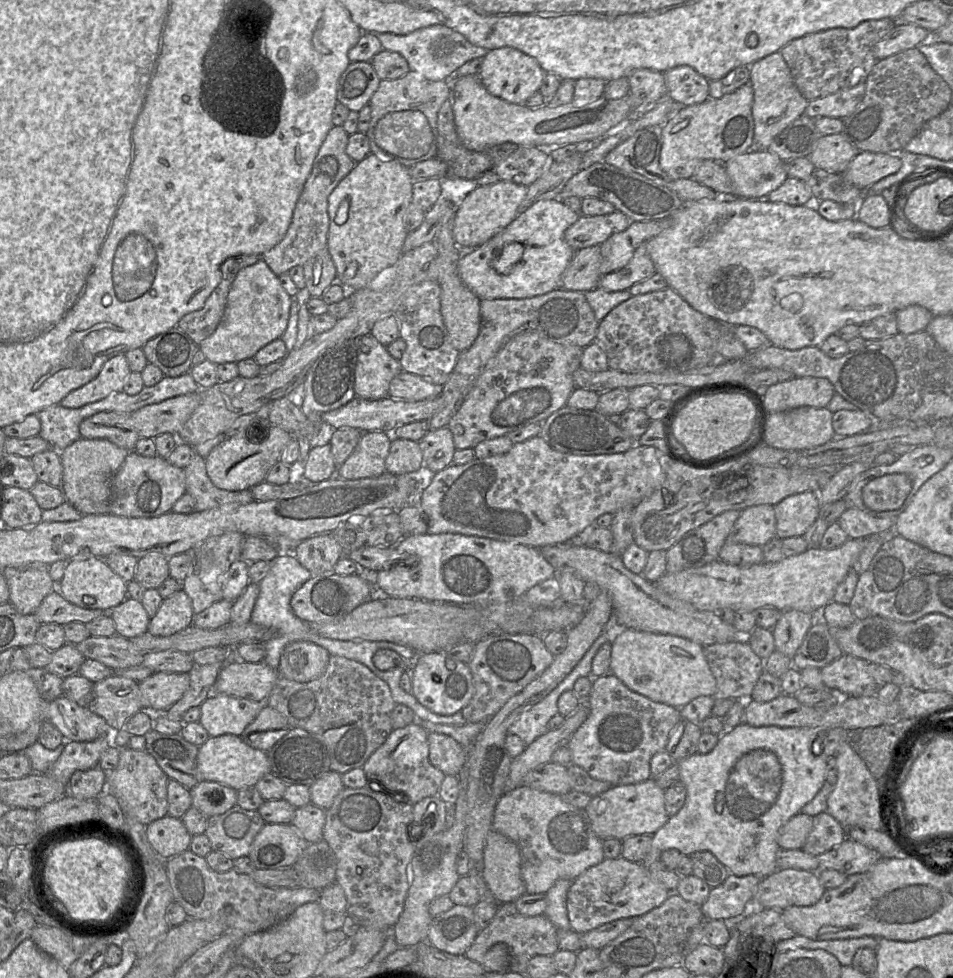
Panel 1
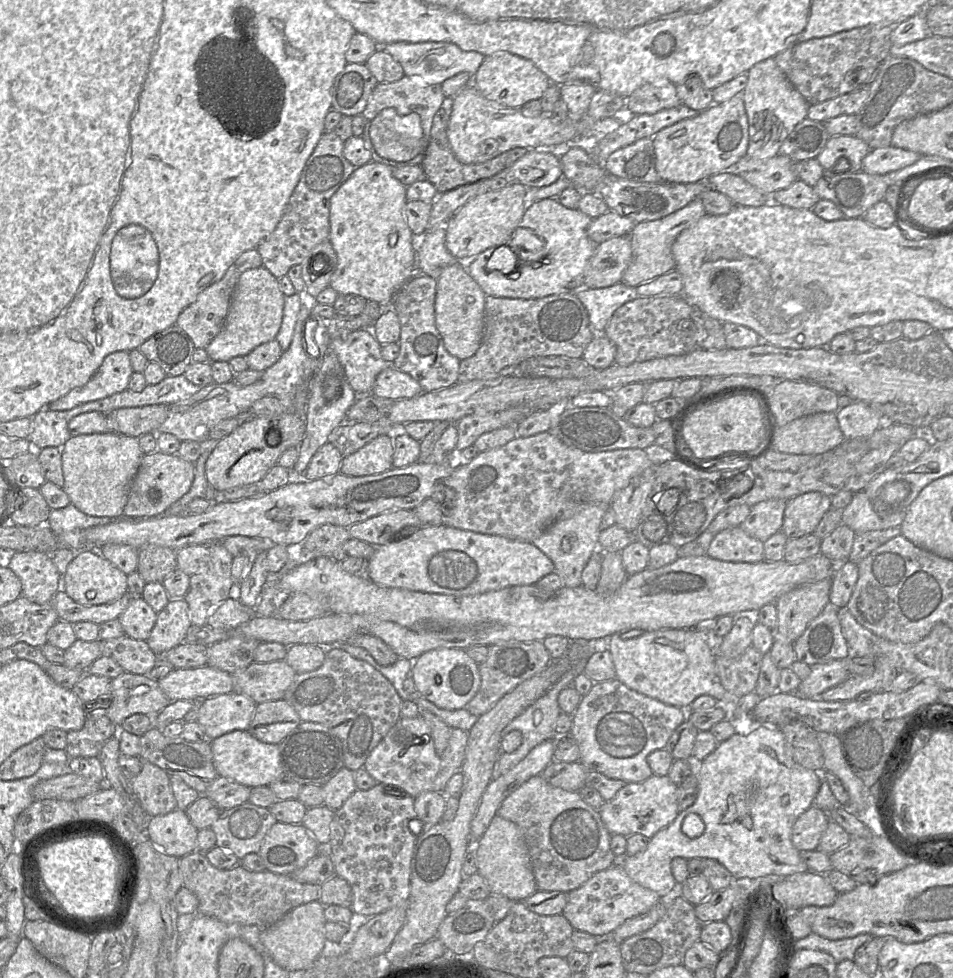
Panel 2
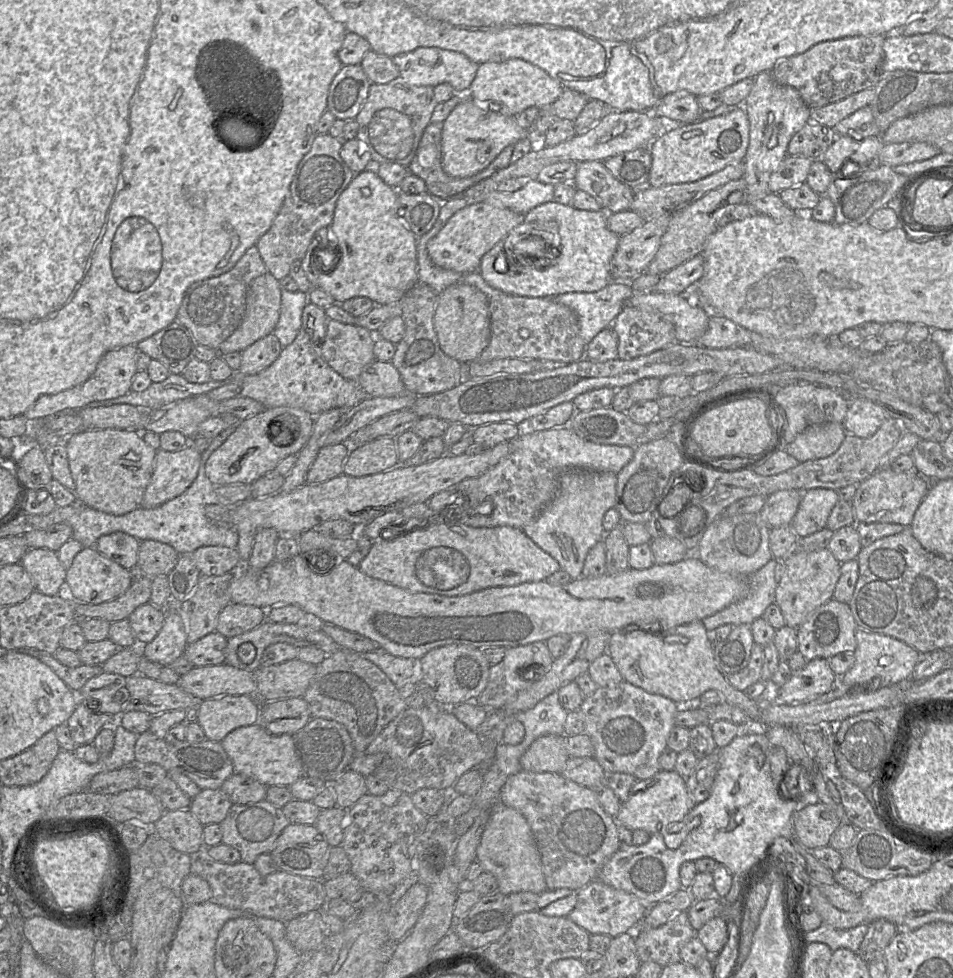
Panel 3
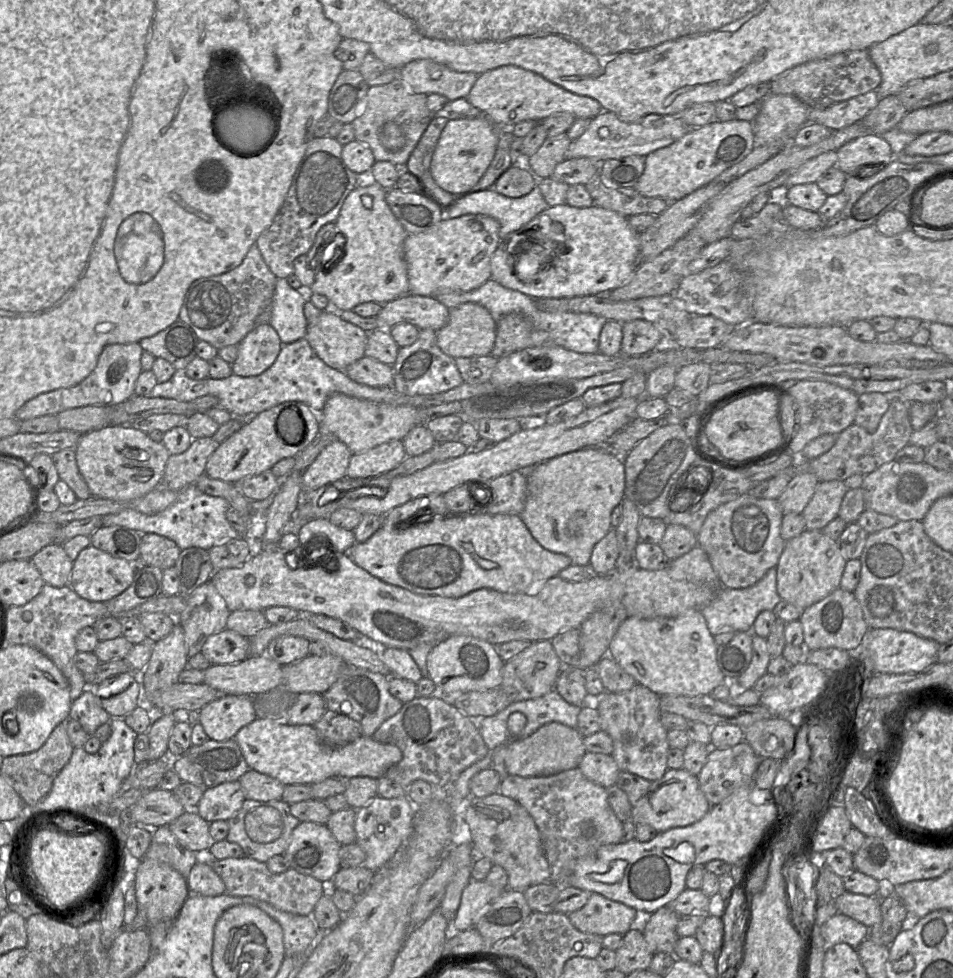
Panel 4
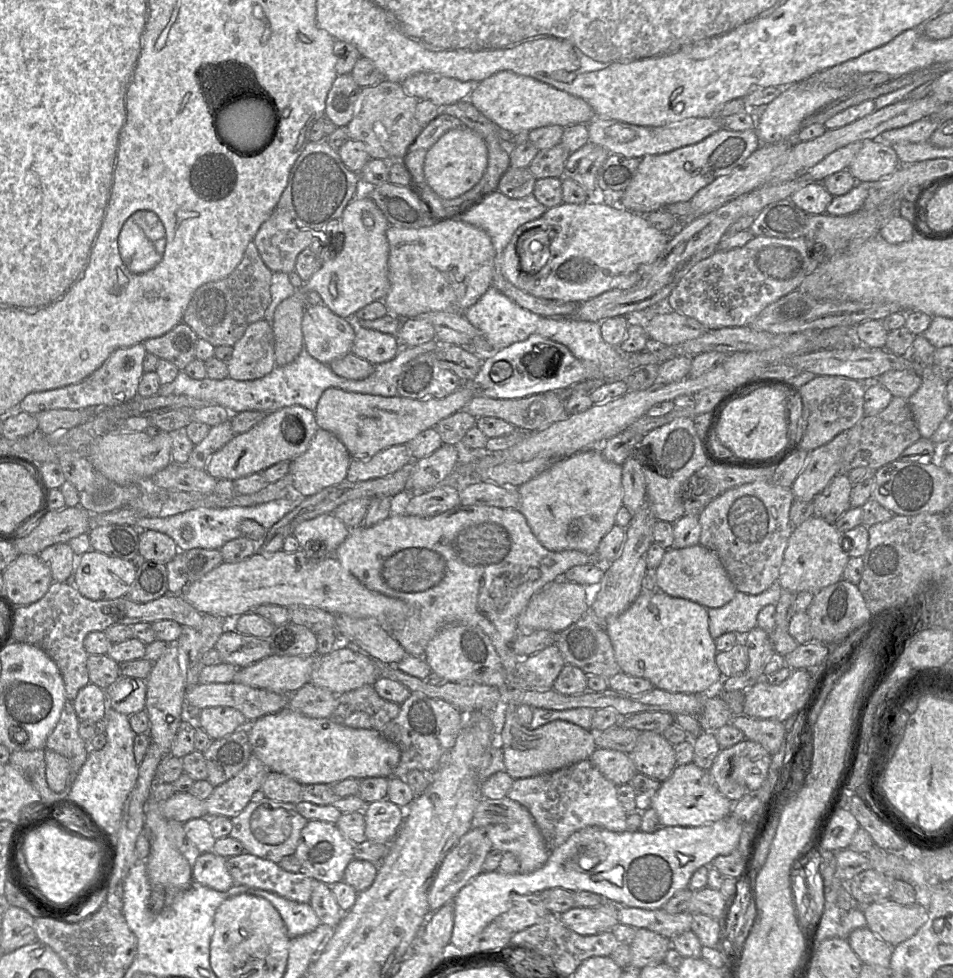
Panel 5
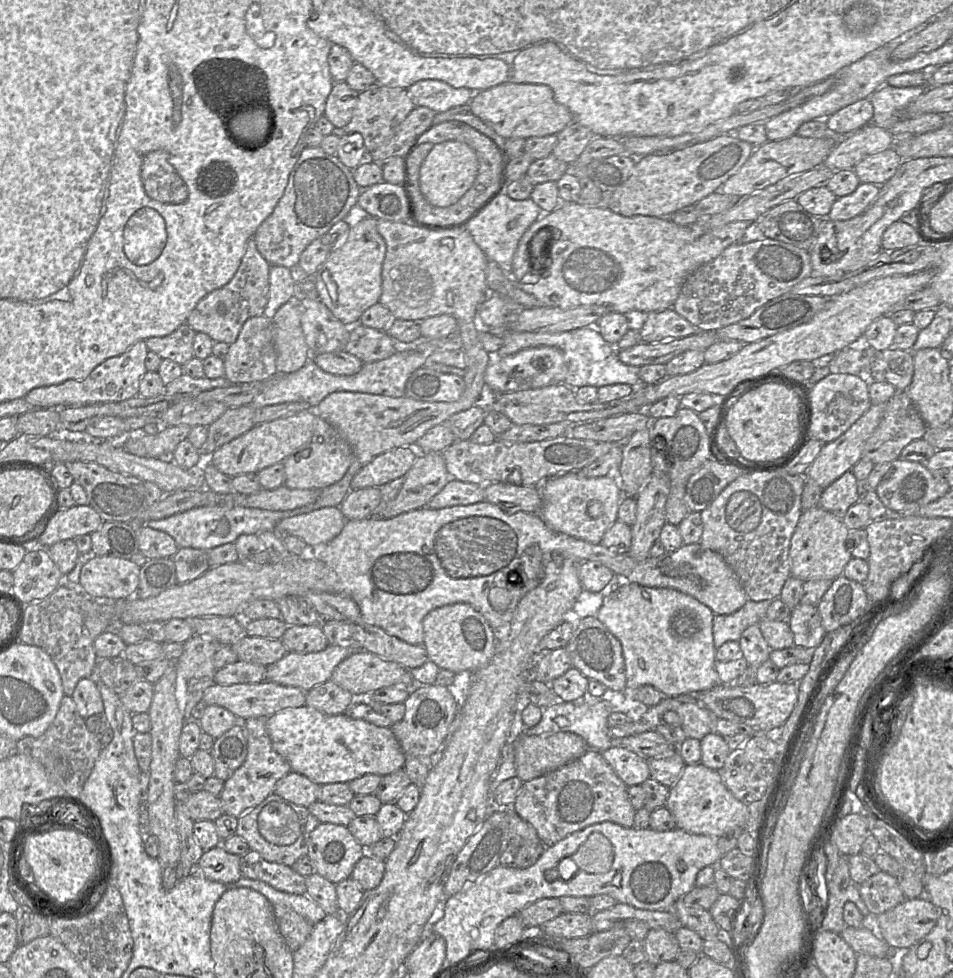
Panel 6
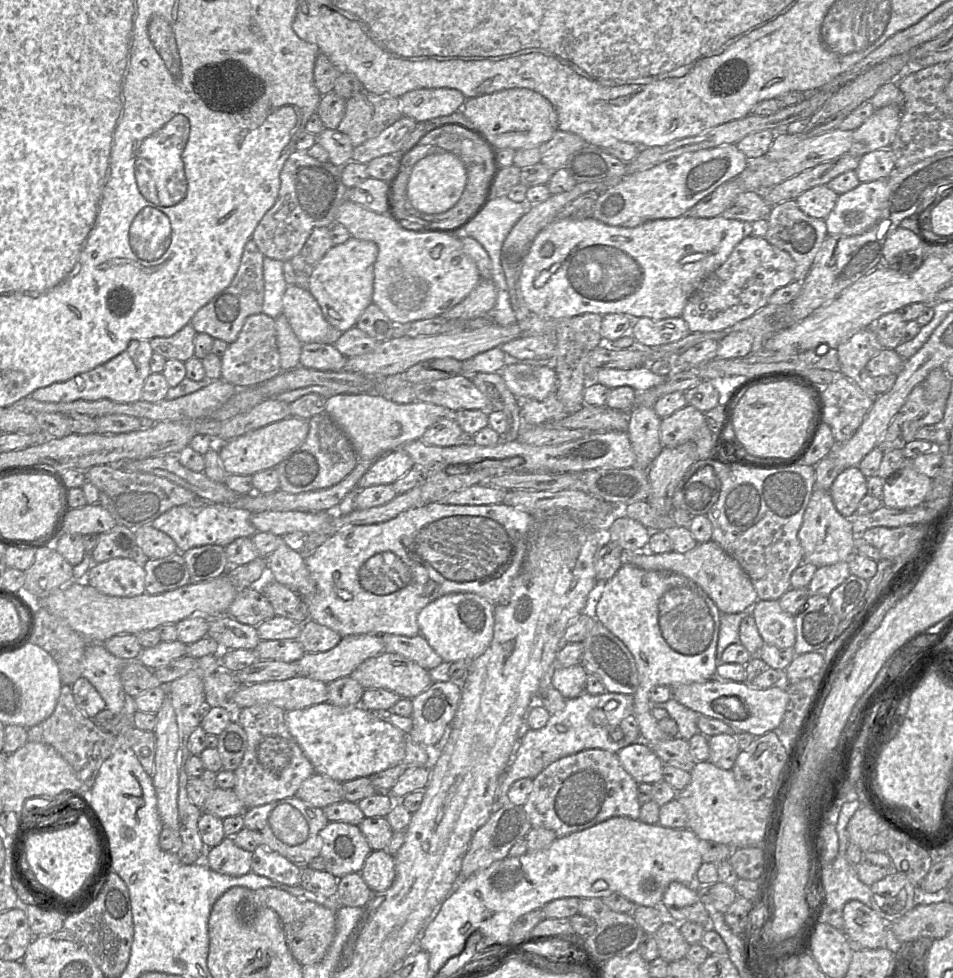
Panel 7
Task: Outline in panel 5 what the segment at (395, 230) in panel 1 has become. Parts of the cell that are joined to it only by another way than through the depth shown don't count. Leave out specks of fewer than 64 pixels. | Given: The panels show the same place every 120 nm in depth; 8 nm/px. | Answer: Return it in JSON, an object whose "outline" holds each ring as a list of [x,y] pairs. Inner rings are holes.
{"outline":[[[362,192],[348,203],[340,221],[344,234],[342,250],[324,261],[299,289],[302,289],[303,293],[316,291],[332,312],[344,319],[351,319],[366,305],[384,300],[389,292],[389,244],[386,231],[390,224],[366,192]]]}

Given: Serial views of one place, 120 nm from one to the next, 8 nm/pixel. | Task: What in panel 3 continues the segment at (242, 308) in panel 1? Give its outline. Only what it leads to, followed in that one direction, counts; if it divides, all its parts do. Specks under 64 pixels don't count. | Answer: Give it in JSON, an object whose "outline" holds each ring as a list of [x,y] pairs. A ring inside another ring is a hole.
{"outline":[[[268,271],[255,278],[247,291],[244,317],[237,329],[221,343],[218,355],[242,352],[255,341],[271,334],[279,320],[280,305],[279,281]]]}

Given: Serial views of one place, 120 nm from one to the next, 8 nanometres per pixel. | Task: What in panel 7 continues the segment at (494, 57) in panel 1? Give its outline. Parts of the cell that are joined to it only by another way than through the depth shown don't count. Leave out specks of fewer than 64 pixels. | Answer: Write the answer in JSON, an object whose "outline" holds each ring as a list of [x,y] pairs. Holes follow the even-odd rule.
{"outline":[[[511,88],[491,94],[467,98],[461,111],[496,149],[519,150],[538,147],[548,142],[558,131],[555,107],[541,94],[528,88]]]}

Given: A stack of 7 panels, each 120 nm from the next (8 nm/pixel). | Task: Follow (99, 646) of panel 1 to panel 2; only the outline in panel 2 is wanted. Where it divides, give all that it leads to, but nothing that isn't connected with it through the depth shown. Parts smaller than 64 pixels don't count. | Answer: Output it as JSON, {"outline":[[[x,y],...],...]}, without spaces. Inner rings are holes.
{"outline":[[[123,635],[116,639],[101,641],[102,656],[112,658],[125,672],[147,675],[158,658],[143,640],[135,640]]]}

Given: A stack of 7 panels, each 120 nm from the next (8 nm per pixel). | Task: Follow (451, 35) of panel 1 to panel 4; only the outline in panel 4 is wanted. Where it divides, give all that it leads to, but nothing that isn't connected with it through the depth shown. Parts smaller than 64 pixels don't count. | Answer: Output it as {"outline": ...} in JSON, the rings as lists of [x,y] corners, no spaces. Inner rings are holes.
{"outline":[[[416,59],[399,69],[398,77],[417,93],[438,93],[448,101],[467,97],[480,74],[458,72],[430,59]]]}

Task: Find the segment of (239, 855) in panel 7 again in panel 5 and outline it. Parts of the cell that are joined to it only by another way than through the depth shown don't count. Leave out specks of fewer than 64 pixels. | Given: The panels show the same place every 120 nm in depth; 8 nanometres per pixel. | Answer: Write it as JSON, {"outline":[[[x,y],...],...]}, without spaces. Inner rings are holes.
{"outline":[[[213,851],[199,855],[192,867],[193,882],[217,891],[227,891],[234,881],[227,870],[226,858]]]}

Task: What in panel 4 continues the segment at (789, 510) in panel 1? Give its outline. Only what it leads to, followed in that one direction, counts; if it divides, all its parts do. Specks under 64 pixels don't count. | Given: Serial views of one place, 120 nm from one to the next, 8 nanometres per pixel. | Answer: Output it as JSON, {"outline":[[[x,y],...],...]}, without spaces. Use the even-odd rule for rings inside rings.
{"outline":[[[844,481],[819,482],[814,494],[802,511],[807,530],[821,530],[838,517],[842,500],[847,493]]]}

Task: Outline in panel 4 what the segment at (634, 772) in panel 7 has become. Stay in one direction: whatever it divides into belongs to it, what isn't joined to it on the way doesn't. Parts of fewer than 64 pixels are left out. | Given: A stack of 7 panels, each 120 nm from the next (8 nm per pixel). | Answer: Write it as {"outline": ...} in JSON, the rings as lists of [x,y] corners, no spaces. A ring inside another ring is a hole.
{"outline":[[[587,752],[578,768],[590,781],[605,789],[616,784],[621,772],[611,755]]]}

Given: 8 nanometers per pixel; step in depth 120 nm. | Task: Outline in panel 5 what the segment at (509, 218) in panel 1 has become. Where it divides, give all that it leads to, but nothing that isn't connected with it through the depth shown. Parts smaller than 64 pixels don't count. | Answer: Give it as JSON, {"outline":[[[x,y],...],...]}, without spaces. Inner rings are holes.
{"outline":[[[452,219],[421,228],[390,225],[386,236],[390,289],[383,301],[390,313],[403,320],[431,311],[463,315],[492,286],[497,253],[481,228]]]}

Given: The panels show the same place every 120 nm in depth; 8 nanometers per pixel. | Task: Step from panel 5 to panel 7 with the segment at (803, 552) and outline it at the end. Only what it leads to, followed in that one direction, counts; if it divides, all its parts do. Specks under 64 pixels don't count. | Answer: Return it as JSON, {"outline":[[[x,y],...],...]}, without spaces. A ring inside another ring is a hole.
{"outline":[[[814,489],[798,531],[798,539],[803,549],[803,562],[813,564],[817,568],[848,562],[855,553],[855,537],[851,519],[843,517],[836,510],[829,491]]]}

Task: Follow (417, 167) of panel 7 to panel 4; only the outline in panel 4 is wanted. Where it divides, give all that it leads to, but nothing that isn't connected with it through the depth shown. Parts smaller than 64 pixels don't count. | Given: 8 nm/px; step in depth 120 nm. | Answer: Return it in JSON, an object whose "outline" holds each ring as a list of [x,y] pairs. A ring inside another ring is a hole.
{"outline":[[[486,116],[450,119],[437,141],[430,165],[435,183],[446,193],[465,195],[490,166],[498,144],[497,128]]]}

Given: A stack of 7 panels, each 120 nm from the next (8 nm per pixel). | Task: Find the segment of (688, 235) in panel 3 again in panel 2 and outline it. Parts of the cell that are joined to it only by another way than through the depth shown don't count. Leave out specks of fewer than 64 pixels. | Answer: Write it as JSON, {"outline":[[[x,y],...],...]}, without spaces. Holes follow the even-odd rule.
{"outline":[[[695,198],[685,207],[670,215],[654,221],[638,222],[629,237],[632,245],[632,260],[625,270],[621,283],[636,288],[638,285],[649,282],[676,268],[676,262],[672,255],[672,245],[678,235],[690,228],[706,215],[701,199]]]}

